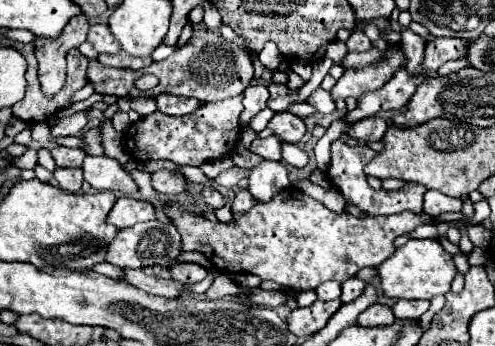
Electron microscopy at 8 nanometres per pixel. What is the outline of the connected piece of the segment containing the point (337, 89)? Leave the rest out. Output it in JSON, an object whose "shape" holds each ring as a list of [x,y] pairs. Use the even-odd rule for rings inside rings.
{"shape":[[[395,47],[387,51],[385,63],[371,63],[365,65],[363,69],[345,69],[343,77],[331,89],[331,97],[333,101],[347,99],[347,97],[359,99],[367,91],[381,89],[401,65],[405,65],[405,57],[399,51],[399,47]]]}

